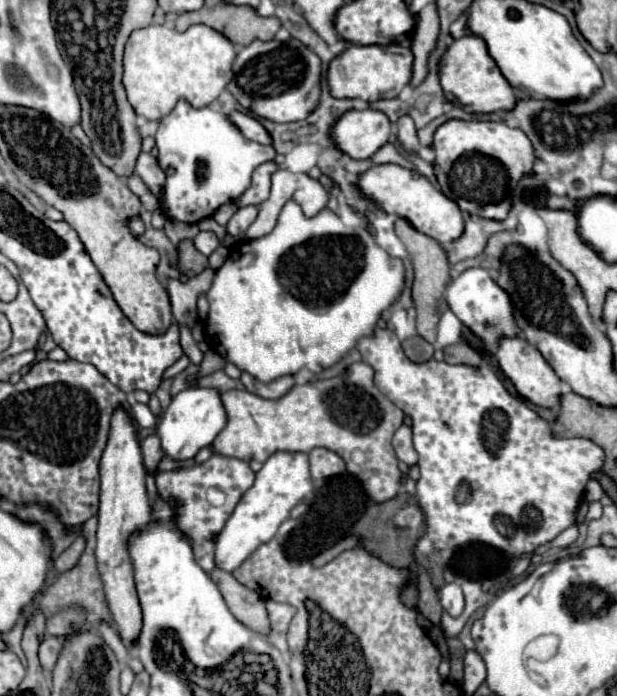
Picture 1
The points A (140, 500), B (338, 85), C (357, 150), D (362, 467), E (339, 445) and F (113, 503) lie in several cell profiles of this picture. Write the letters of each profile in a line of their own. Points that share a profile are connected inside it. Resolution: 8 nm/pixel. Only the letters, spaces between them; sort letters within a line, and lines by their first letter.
A F
B
C
D E

